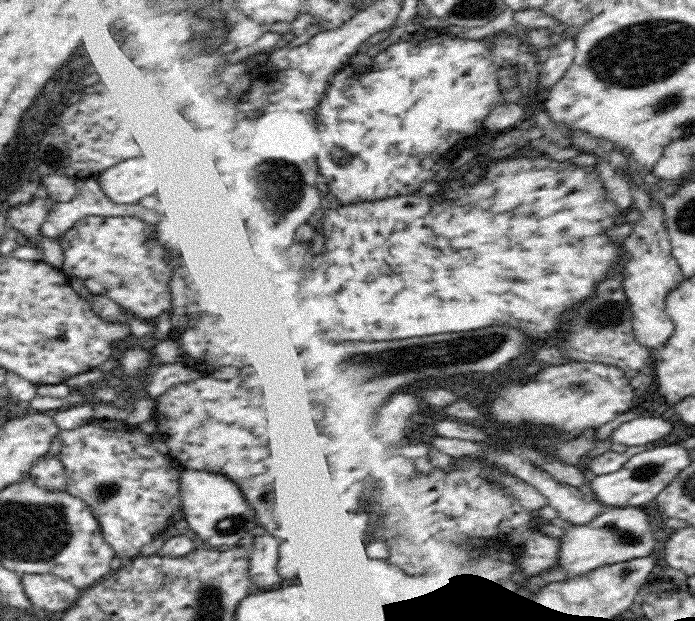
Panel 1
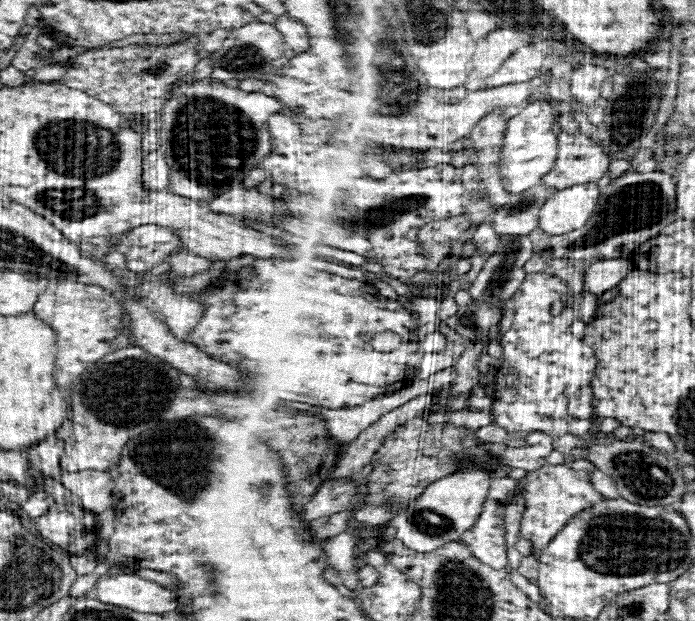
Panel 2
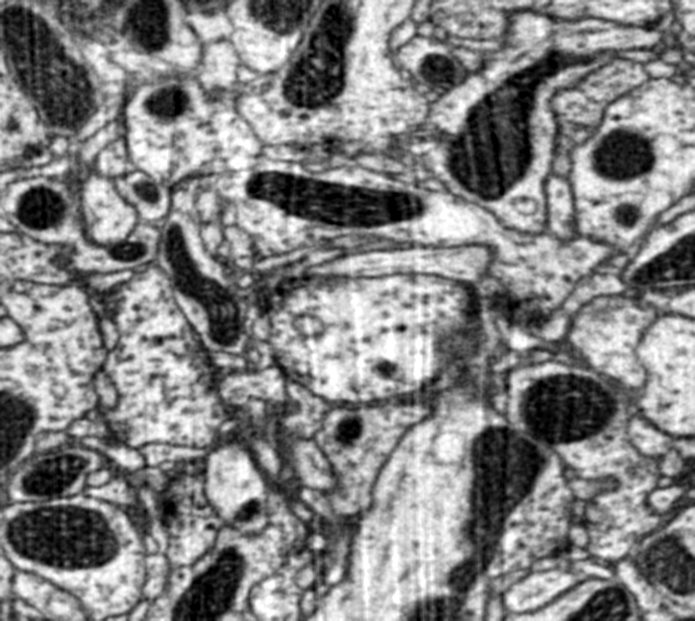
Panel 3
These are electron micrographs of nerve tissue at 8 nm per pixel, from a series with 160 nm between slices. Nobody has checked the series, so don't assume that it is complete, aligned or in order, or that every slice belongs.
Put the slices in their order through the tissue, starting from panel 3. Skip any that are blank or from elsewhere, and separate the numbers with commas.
3, 2, 1

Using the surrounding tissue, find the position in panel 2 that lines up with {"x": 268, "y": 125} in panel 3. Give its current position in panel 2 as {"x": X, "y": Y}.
{"x": 431, "y": 138}

